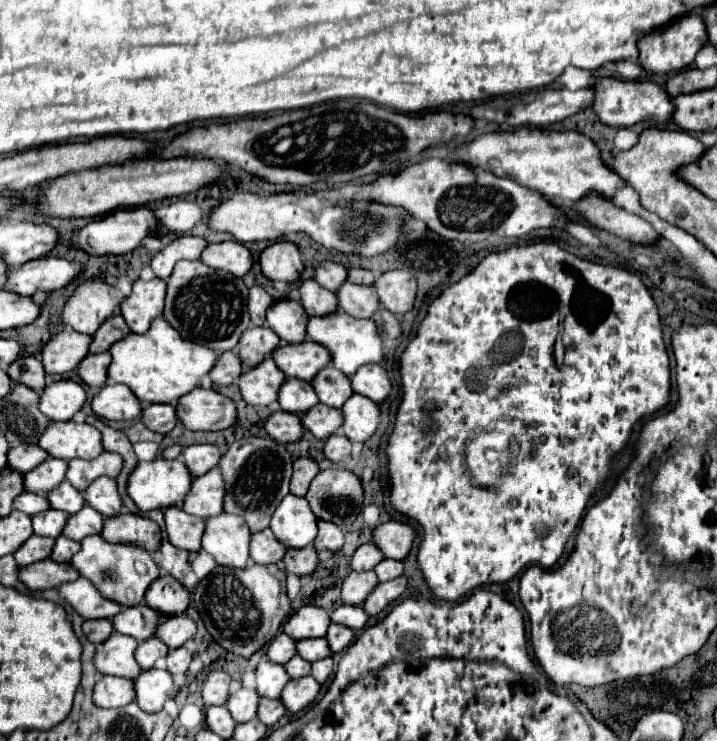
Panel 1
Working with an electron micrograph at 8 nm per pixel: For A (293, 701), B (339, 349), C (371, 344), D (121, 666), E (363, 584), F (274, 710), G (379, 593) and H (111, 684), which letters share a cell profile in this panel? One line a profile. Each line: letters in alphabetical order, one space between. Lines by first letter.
A
B C
D
E
F
G
H

